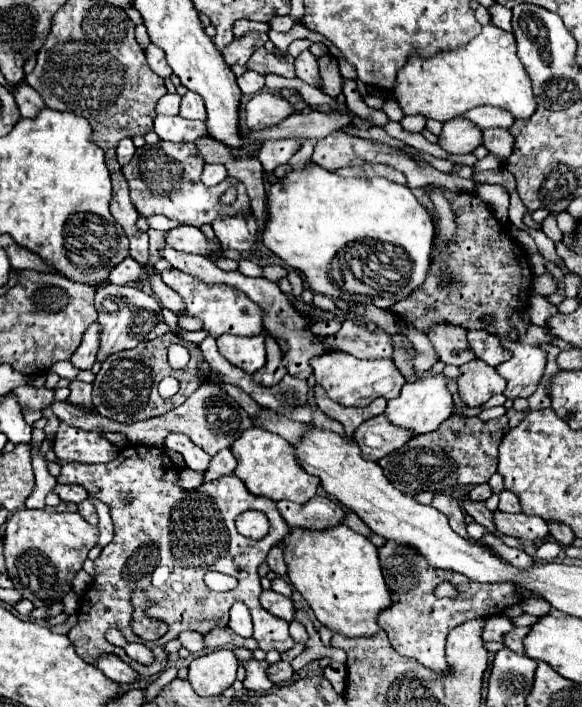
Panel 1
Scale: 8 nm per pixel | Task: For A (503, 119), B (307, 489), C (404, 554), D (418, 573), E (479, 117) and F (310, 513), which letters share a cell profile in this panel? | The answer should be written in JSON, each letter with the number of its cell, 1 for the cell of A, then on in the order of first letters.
{"A":1,"B":2,"C":3,"D":3,"E":1,"F":4}

